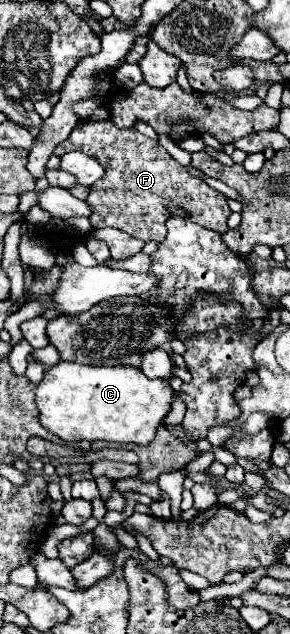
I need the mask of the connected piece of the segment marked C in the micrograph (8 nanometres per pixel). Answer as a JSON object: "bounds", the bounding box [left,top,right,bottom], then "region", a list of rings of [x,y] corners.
{"bounds":[36,362,172,444],"region":[[[58,362],[50,370],[46,370],[42,382],[36,386],[36,406],[40,412],[40,424],[60,436],[62,440],[106,440],[118,444],[148,444],[162,418],[170,412],[172,388],[164,380],[150,380],[138,368],[128,366],[88,366],[78,362]]]}

